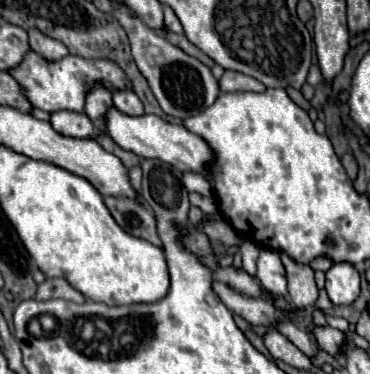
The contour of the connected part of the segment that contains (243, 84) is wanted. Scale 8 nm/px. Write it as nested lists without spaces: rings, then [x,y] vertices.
[[[226,70],[222,80],[220,80],[220,90],[222,92],[264,92],[266,86],[260,84],[256,78]]]

